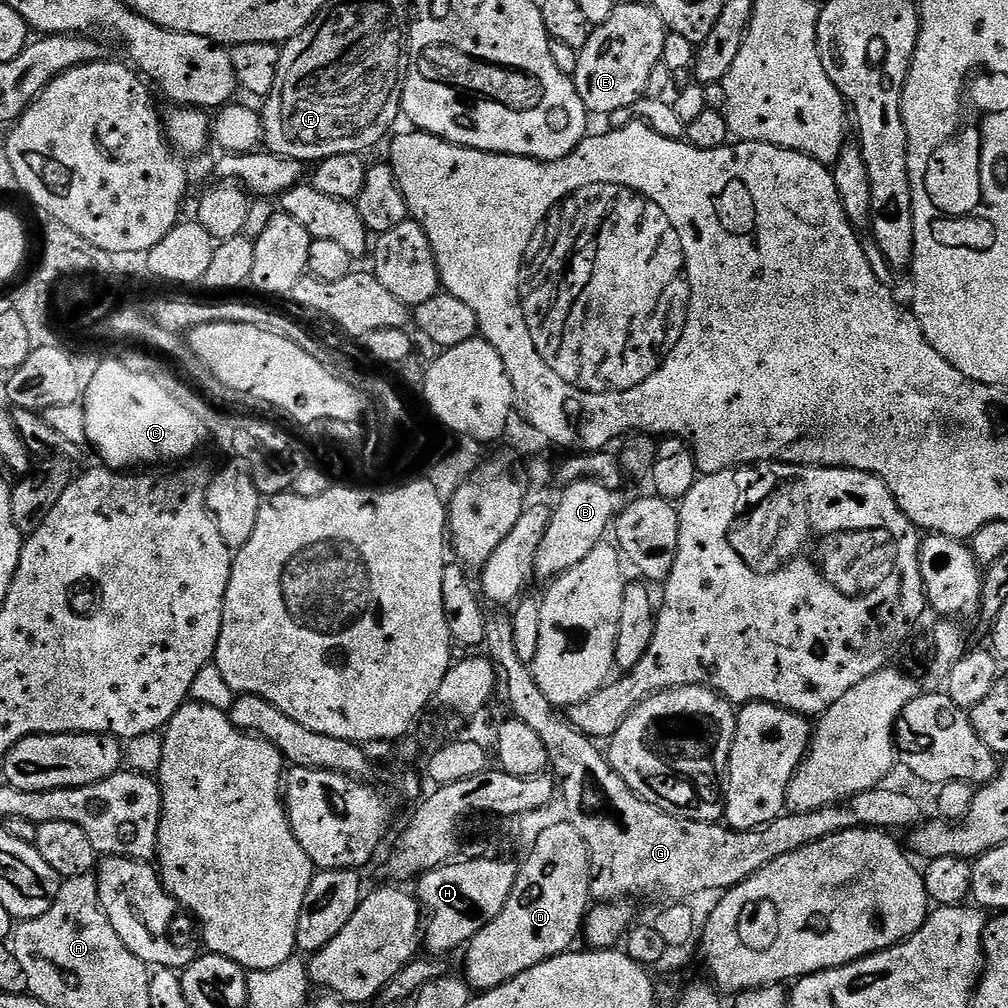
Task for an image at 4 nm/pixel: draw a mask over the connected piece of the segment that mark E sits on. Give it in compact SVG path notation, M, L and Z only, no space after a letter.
M617 3L606 22L595 25L584 48L578 52L576 89L589 113L604 118L614 110L630 108L645 99L650 73L662 63L662 46L668 37L658 10L651 3Z

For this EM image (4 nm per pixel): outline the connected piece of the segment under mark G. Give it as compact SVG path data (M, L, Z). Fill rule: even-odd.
M489 615L483 647L488 659L496 665L502 677L502 692L508 695L508 708L512 711L509 713L515 719L526 722L526 726L530 726L530 730L534 730L534 734L542 738L542 746L546 746L548 763L555 779L564 780L562 796L564 792L564 808L568 811L567 823L572 824L578 834L582 834L588 847L588 861L592 863L593 901L624 902L632 898L628 896L665 896L665 901L668 902L684 902L692 898L688 896L700 896L703 892L720 894L729 888L735 888L743 880L750 879L758 870L770 866L770 862L782 858L782 854L794 854L794 850L802 850L822 838L830 838L834 834L855 828L911 830L925 819L923 806L910 793L895 792L894 789L888 788L889 786L871 788L857 796L850 796L839 804L822 806L818 810L789 811L766 826L745 832L739 832L720 822L707 824L701 820L671 816L669 812L646 802L638 793L630 790L630 786L626 786L624 779L612 768L607 755L601 749L599 752L596 749L599 747L569 723L567 717L548 701L546 694L542 694L542 686L538 686L529 661L523 660L516 649L516 628L510 617Z

